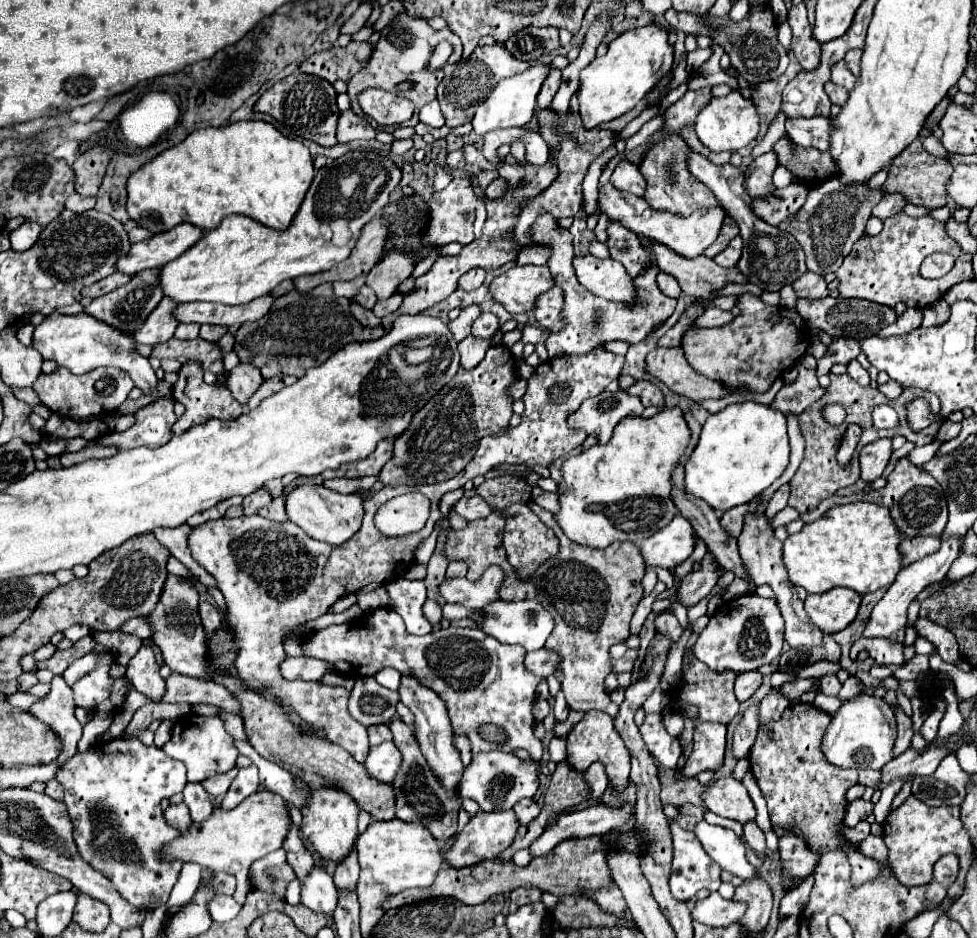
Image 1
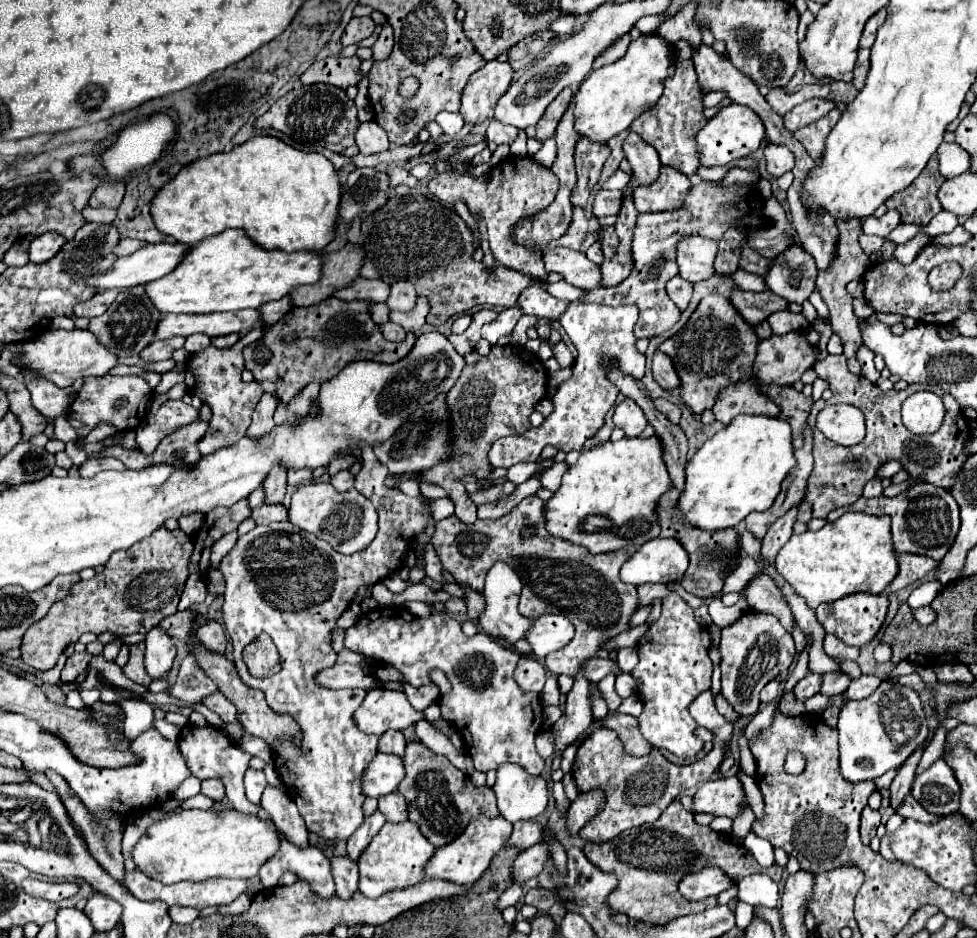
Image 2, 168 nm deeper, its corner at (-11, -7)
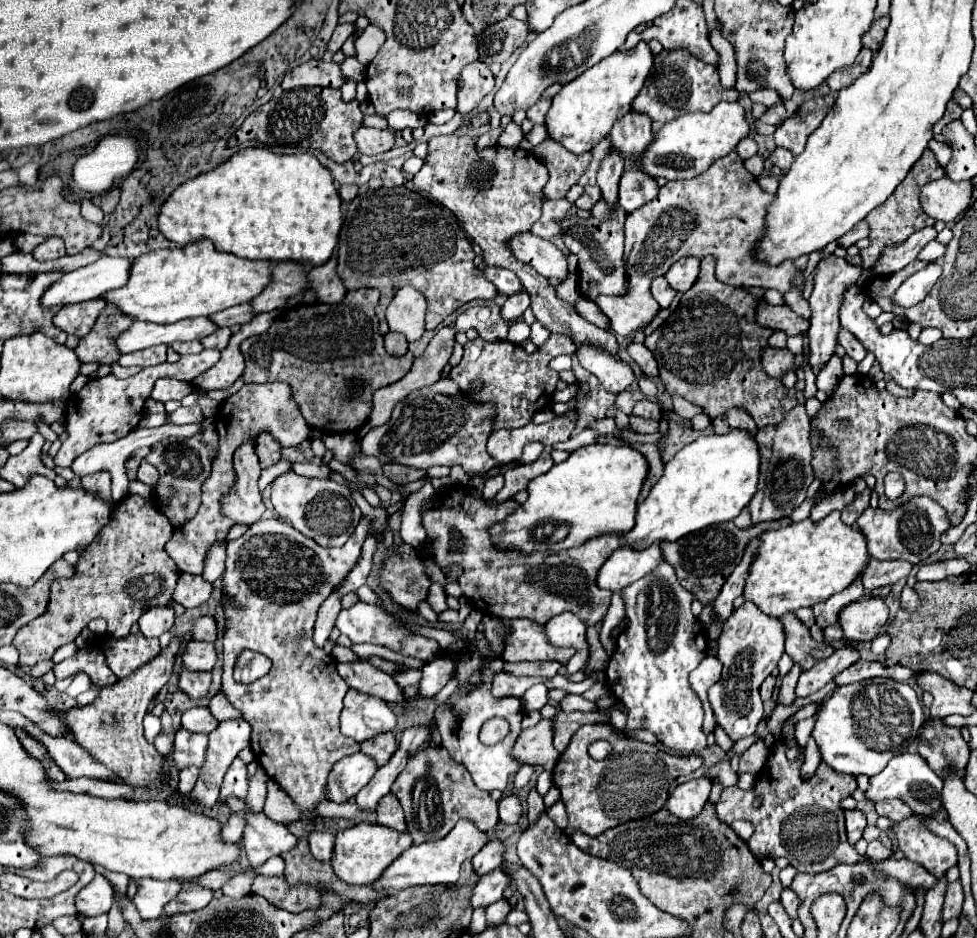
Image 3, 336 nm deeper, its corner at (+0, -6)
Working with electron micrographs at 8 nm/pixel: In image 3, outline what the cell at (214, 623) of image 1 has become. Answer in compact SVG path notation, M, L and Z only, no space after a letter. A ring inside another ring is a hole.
M187 641L185 651L181 653L183 667L189 671L211 671L215 665L215 647L205 641Z

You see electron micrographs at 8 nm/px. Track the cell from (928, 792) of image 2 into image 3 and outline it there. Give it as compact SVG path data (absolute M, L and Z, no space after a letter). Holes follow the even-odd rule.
M903 753L903 755L893 757L879 775L871 777L871 787L867 789L867 797L873 803L877 803L881 799L897 797L897 799L905 801L913 809L913 813L931 815L933 811L937 811L941 807L941 787L943 787L941 777L935 775L929 769L925 759L921 759L921 755L917 755L917 753Z

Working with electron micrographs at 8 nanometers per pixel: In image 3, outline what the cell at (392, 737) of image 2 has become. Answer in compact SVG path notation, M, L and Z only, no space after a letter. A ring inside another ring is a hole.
M391 731L385 735L375 735L373 739L367 739L365 743L361 743L361 751L365 755L373 757L379 767L389 763L395 749L397 749L397 741L395 741L395 735Z

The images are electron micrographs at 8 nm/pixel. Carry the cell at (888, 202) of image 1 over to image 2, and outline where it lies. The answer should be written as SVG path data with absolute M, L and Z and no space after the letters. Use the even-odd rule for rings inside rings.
M888 210L882 218L870 216L868 220L864 220L862 232L864 234L874 234L874 236L880 236L880 238L886 238L898 224L900 224L898 212L896 210Z

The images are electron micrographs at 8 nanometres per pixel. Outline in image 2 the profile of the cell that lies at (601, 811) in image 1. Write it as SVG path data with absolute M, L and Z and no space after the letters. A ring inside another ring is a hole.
M546 842L534 844L532 848L520 852L512 866L512 882L528 882L530 878L538 876L550 858L550 850Z

